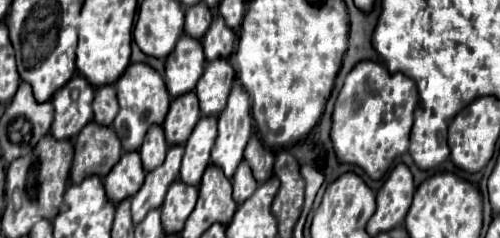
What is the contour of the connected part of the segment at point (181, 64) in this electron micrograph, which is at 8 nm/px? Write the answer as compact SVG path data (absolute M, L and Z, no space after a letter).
M189 35L177 41L177 47L165 61L165 85L171 97L191 93L205 71L201 43Z

